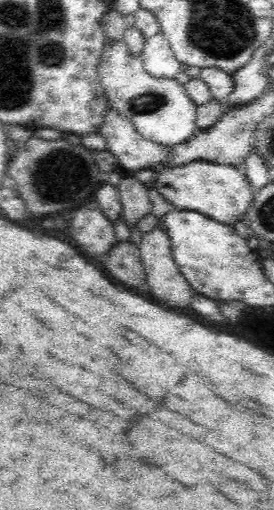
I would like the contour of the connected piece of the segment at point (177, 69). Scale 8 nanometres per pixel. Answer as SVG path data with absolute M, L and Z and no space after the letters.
M160 32L147 38L140 56L147 73L157 79L175 79L184 69Z

